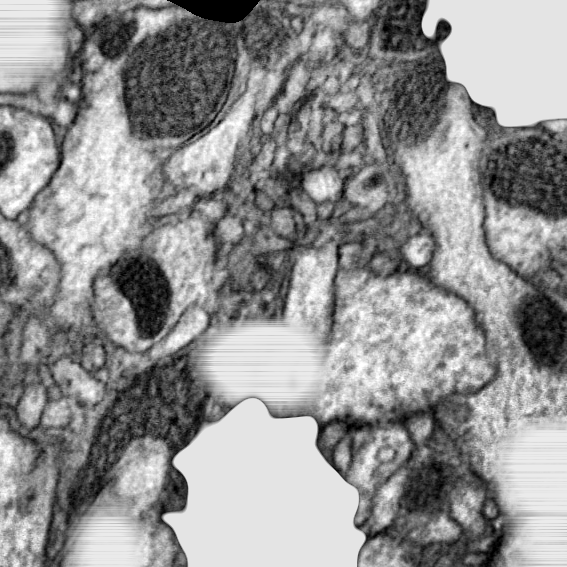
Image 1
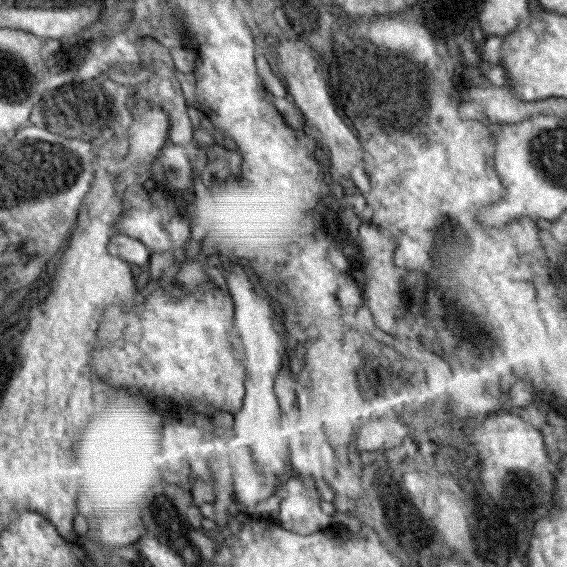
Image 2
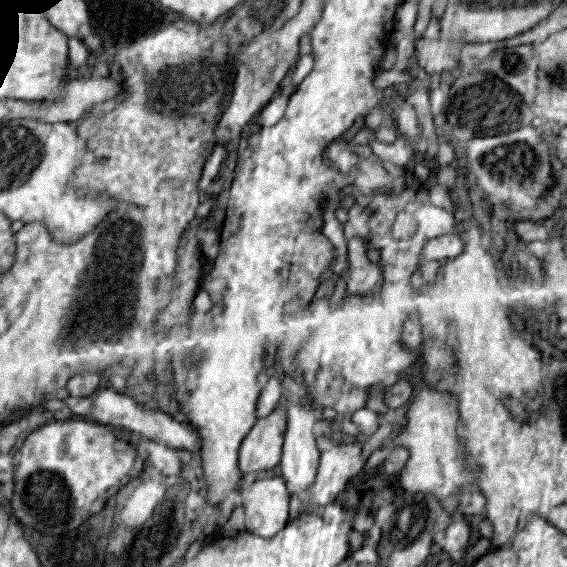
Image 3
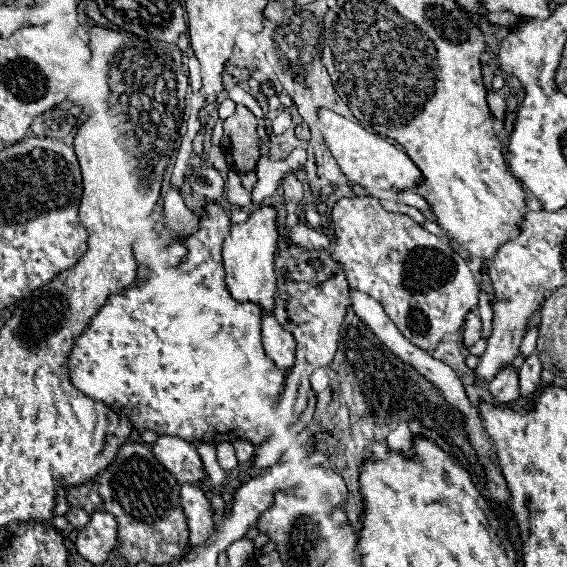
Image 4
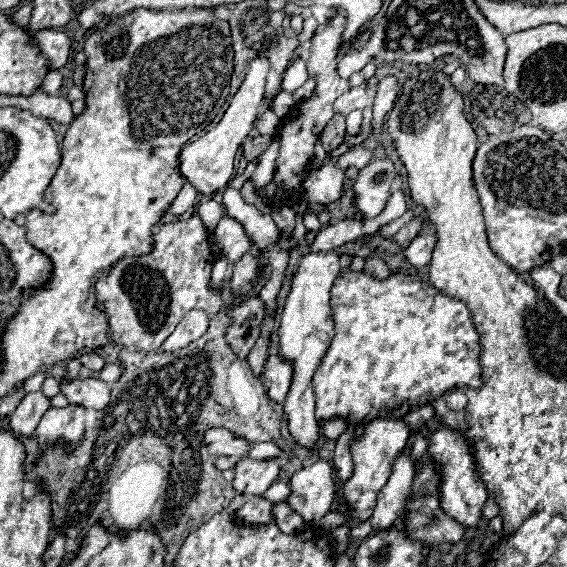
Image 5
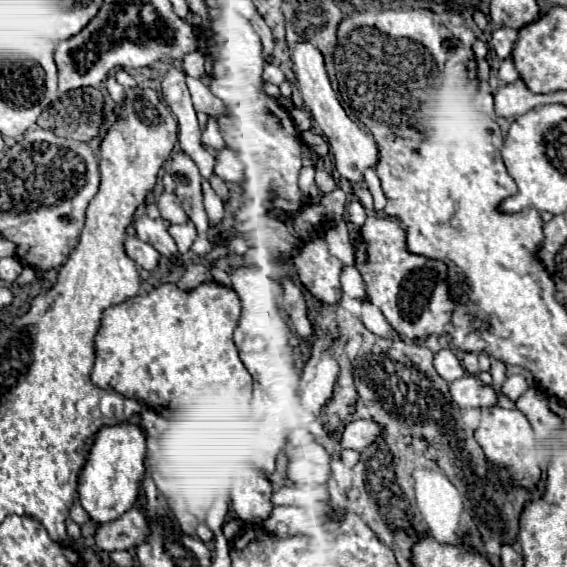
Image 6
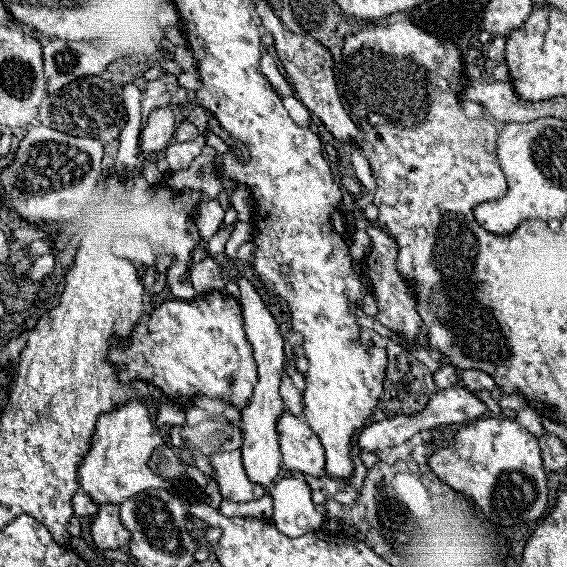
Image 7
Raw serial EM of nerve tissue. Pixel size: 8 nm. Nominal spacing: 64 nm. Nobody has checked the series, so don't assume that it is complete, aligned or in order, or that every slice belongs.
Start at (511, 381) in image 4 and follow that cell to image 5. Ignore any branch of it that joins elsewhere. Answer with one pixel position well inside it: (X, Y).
(65, 425)

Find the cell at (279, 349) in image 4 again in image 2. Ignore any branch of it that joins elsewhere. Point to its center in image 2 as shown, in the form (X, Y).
(284, 387)

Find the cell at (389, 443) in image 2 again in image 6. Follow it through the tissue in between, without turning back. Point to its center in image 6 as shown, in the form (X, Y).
(359, 435)

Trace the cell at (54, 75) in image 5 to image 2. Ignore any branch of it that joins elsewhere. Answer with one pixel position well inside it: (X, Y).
(497, 76)

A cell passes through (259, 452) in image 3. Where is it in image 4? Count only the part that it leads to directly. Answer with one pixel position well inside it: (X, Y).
(325, 486)

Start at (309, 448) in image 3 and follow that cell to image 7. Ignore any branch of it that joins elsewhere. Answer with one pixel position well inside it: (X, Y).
(261, 455)

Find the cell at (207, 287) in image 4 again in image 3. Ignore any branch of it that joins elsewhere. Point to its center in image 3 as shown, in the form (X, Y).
(363, 345)

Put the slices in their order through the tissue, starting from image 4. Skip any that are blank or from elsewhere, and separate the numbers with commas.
4, 1, 5, 6, 2, 7, 3

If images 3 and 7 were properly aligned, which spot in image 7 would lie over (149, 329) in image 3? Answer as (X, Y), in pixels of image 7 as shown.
(423, 328)

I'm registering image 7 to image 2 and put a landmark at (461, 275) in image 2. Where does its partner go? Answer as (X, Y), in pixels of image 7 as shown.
(468, 274)

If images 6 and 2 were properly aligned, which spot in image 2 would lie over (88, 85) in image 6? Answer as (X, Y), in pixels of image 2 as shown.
(80, 81)

